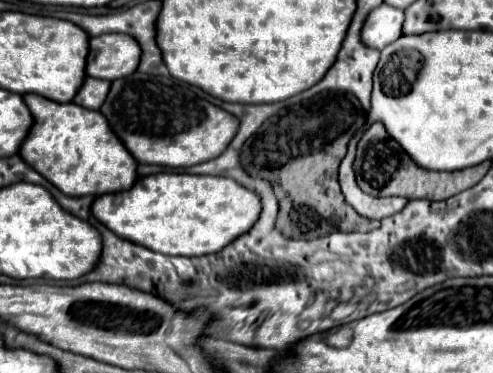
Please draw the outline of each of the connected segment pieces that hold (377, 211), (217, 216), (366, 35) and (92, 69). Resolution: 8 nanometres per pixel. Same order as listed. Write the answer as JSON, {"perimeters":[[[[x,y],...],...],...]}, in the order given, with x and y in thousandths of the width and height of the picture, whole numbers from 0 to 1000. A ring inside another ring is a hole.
{"perimeters":[[[[698,424],[694,445],[690,445],[690,499],[694,499],[694,520],[698,520],[702,542],[726,574],[734,574],[742,584],[775,590],[779,579],[803,574],[807,563],[815,563],[828,547],[824,531],[763,531],[763,525],[738,520],[718,483],[714,429],[706,429],[706,424]]],[[[308,466],[264,509],[199,525],[187,568],[231,627],[341,686],[434,681],[499,627],[527,584],[527,525],[458,472]]],[[[775,11],[763,27],[755,27],[751,43],[742,48],[742,64],[734,75],[734,107],[742,123],[775,134],[779,123],[815,97],[815,64],[819,27]]],[[[211,91],[183,102],[174,198],[207,214],[239,214],[276,193],[284,172],[284,118],[268,97]]]]}

